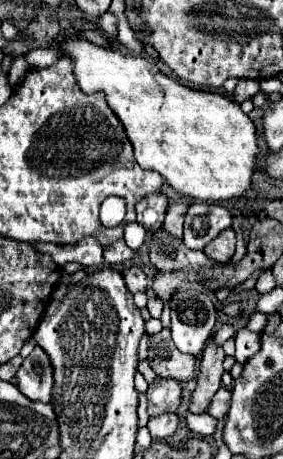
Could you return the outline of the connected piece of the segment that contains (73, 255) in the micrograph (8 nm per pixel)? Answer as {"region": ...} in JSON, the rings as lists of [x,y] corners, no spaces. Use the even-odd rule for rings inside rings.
{"region":[[[83,237],[71,245],[55,245],[55,243],[35,243],[37,251],[49,253],[59,265],[67,261],[75,261],[83,267],[99,267],[103,263],[103,247],[95,237]]]}

